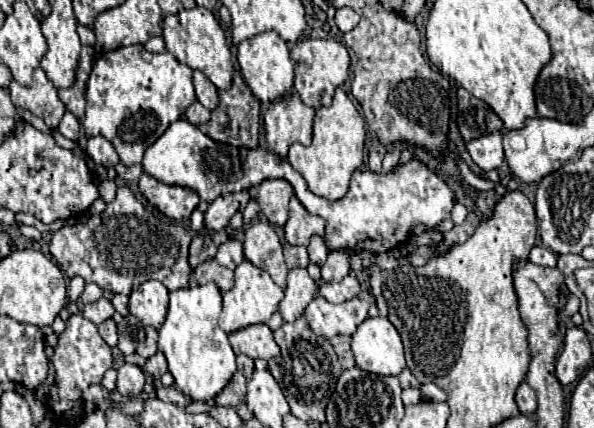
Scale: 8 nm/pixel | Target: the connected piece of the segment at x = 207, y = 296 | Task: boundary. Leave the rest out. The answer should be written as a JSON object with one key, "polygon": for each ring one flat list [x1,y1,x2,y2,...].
{"polygon":[[206,283,206,285,196,285,196,287,186,287,170,293,170,305,168,305,168,315,164,325,160,327,160,339,158,339,158,349,166,355,168,359,168,371,174,375,174,385,194,401,210,401,216,397,224,385,230,381,230,377,236,371,236,355,228,343,228,335,218,327,218,317,222,311,222,293,216,283]]}

